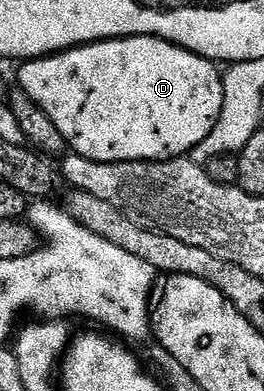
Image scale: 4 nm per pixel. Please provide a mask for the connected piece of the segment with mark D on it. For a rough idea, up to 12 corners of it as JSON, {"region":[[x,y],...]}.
{"region":[[152,35],[28,59],[18,86],[102,163],[190,156],[210,59]]}

